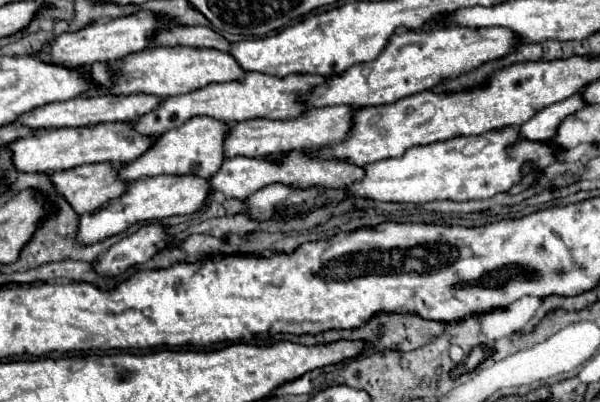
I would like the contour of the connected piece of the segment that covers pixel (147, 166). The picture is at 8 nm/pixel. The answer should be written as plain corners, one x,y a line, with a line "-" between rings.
193,117
185,125
171,129
163,135
159,135
153,143
153,147
141,155
137,161
121,165
119,175
125,181
135,181
141,177
155,177
155,175
199,175
199,177
211,177
225,161
223,155
223,135
227,135
229,123
223,123
219,119
207,119
207,117

